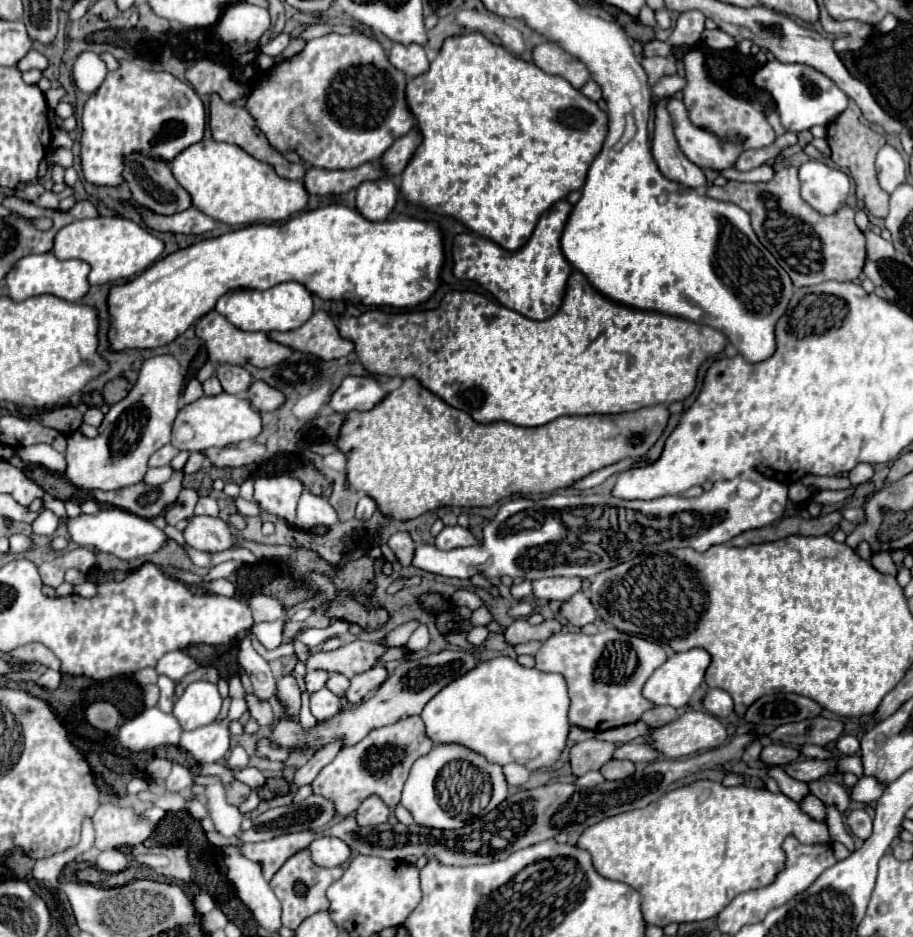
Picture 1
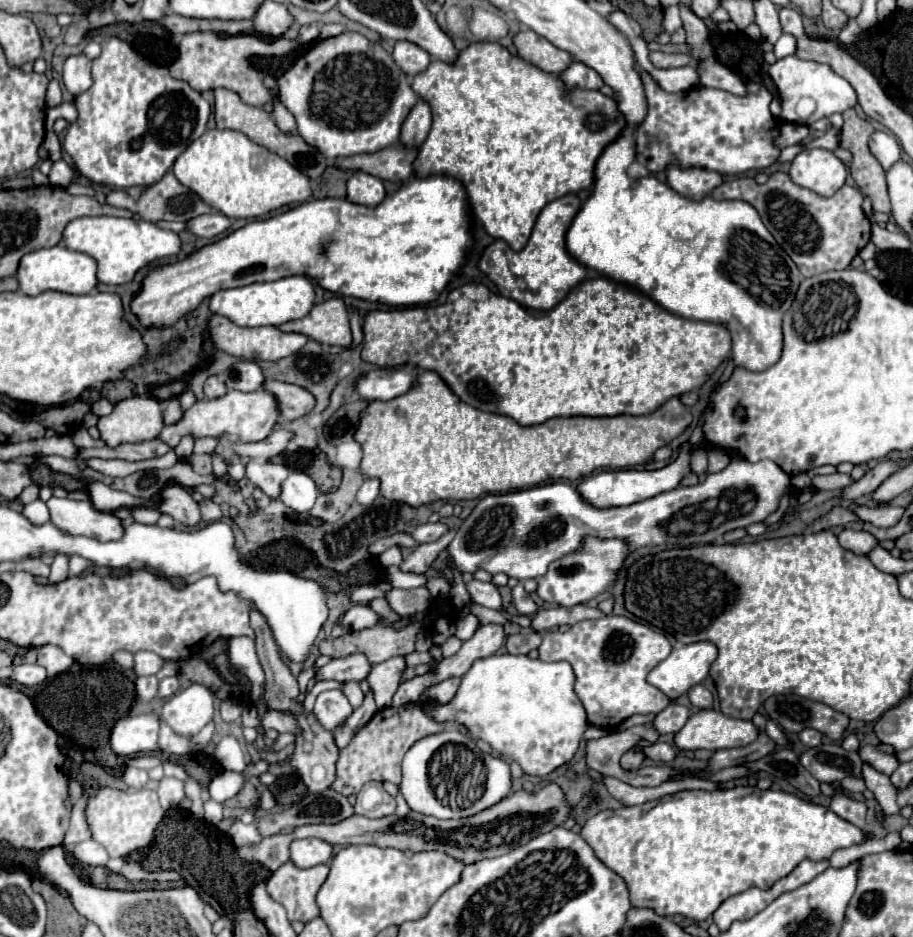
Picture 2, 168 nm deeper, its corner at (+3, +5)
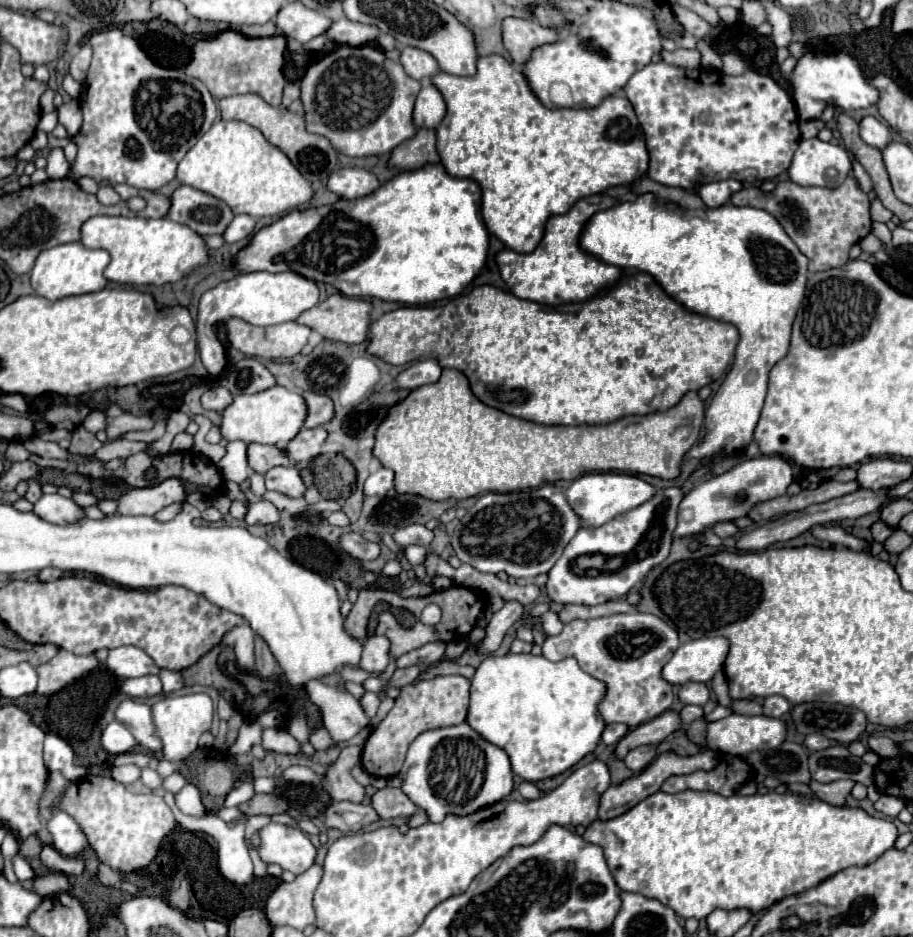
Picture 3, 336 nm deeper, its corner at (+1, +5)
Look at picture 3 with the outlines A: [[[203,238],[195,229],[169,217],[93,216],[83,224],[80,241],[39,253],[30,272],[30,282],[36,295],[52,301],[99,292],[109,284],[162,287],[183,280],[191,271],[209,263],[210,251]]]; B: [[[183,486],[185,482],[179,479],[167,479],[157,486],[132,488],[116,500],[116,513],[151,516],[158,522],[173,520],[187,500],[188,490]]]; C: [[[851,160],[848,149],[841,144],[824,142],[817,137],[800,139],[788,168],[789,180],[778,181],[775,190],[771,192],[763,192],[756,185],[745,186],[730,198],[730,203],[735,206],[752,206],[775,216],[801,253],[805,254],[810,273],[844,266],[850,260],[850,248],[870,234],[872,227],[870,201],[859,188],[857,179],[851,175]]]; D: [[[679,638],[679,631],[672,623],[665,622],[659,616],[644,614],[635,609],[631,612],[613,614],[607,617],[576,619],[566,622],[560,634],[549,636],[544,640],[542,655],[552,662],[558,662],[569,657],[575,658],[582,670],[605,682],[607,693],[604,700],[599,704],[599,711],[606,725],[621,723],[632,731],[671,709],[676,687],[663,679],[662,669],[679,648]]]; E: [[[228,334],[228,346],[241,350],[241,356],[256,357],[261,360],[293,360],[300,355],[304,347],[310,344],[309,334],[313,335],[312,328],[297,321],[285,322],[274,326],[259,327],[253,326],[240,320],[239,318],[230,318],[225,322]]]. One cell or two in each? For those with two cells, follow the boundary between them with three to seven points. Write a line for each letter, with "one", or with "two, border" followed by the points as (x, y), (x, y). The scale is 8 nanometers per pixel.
A: two, border (80, 240), (87, 247), (102, 248), (108, 253), (110, 259), (103, 275), (109, 283)
B: two, border (182, 503), (180, 501), (169, 503), (151, 516)
C: two, border (850, 173), (835, 187), (804, 186), (790, 180)
D: one
E: one

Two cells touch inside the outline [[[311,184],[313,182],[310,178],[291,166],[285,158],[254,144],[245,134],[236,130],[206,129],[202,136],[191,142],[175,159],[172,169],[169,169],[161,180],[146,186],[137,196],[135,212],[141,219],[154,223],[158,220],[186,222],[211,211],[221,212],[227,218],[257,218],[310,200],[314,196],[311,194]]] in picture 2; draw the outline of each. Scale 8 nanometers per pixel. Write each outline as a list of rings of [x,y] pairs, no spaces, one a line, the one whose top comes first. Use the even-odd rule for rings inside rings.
[[[206,129],[175,159],[172,172],[212,211],[221,212],[227,218],[257,218],[269,215],[269,212],[273,214],[314,196],[311,194],[313,182],[303,172],[236,130]]]
[[[172,169],[166,175],[149,186],[144,188],[137,198],[136,214],[141,219],[157,223],[157,221],[179,221],[186,222],[202,213],[211,212],[209,205],[183,186]]]

